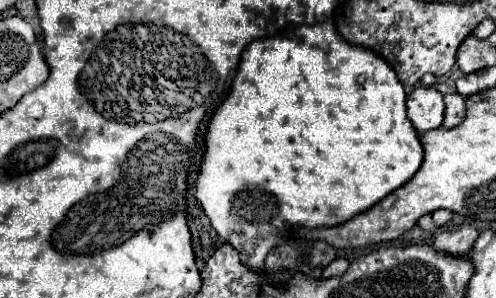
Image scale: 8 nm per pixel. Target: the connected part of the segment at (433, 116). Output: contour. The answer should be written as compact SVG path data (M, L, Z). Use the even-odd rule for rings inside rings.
M418 86L412 90L406 102L406 114L418 134L442 126L444 120L444 100L436 88Z

